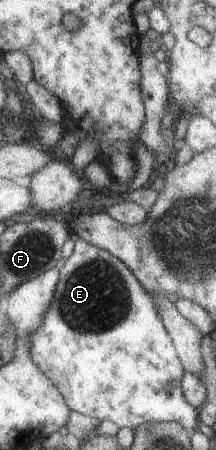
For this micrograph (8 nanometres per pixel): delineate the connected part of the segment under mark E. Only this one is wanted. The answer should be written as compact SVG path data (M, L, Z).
M75 238L75 243L72 255L66 259L64 267L59 271L54 299L52 299L48 311L44 313L42 323L38 325L36 331L30 331L30 335L28 335L30 337L30 341L28 341L28 345L30 345L30 359L54 383L56 389L60 390L71 411L98 419L100 422L105 420L111 421L120 428L136 428L148 422L175 422L180 423L188 431L197 431L200 425L198 409L186 402L181 387L181 382L186 372L183 370L182 363L174 349L172 339L170 339L170 335L166 331L160 315L158 315L154 299L144 290L132 271L120 259L111 255L108 251L88 244L82 239Z

